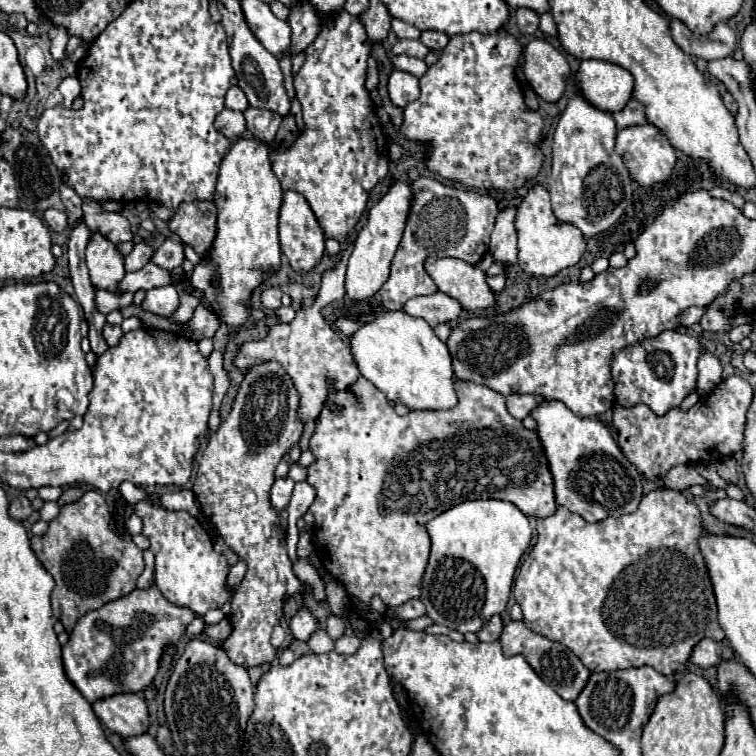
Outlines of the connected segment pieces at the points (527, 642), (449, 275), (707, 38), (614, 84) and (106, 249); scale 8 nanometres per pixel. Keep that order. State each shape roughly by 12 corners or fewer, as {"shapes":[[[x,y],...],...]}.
{"shapes":[[[505,624],[503,654],[521,654],[545,684],[573,702],[589,668],[569,648]],[[429,258],[441,292],[475,312],[497,306],[485,272],[457,258]],[[671,20],[675,44],[697,58],[727,58],[737,36],[727,24],[693,34]],[[583,60],[577,86],[601,110],[621,112],[633,76],[605,60]],[[91,234],[85,256],[93,286],[121,296],[123,256]]]}

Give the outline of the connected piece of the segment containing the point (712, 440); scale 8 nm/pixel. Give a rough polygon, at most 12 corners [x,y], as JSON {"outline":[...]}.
{"outline":[[725,378],[689,412],[615,404],[619,446],[647,478],[741,450],[753,390]]}

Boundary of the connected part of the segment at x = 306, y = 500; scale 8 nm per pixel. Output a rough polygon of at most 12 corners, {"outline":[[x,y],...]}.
{"outline":[[297,482],[287,506],[287,554],[297,562],[297,520],[315,500],[307,482]]}

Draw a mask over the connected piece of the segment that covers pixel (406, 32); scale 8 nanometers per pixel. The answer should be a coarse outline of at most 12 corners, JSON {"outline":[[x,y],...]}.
{"outline":[[393,20],[391,30],[397,38],[419,38],[421,30]]}

